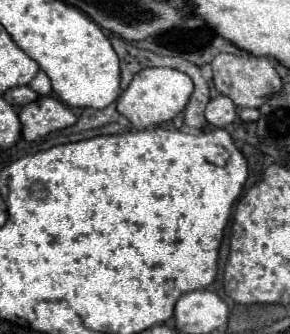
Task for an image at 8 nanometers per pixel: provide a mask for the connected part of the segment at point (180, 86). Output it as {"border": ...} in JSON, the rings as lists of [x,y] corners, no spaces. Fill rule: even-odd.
{"border":[[[169,67],[143,69],[131,79],[129,87],[117,99],[117,111],[125,115],[137,129],[147,129],[175,119],[185,109],[191,93],[193,93],[193,81],[189,79],[189,75]]]}

